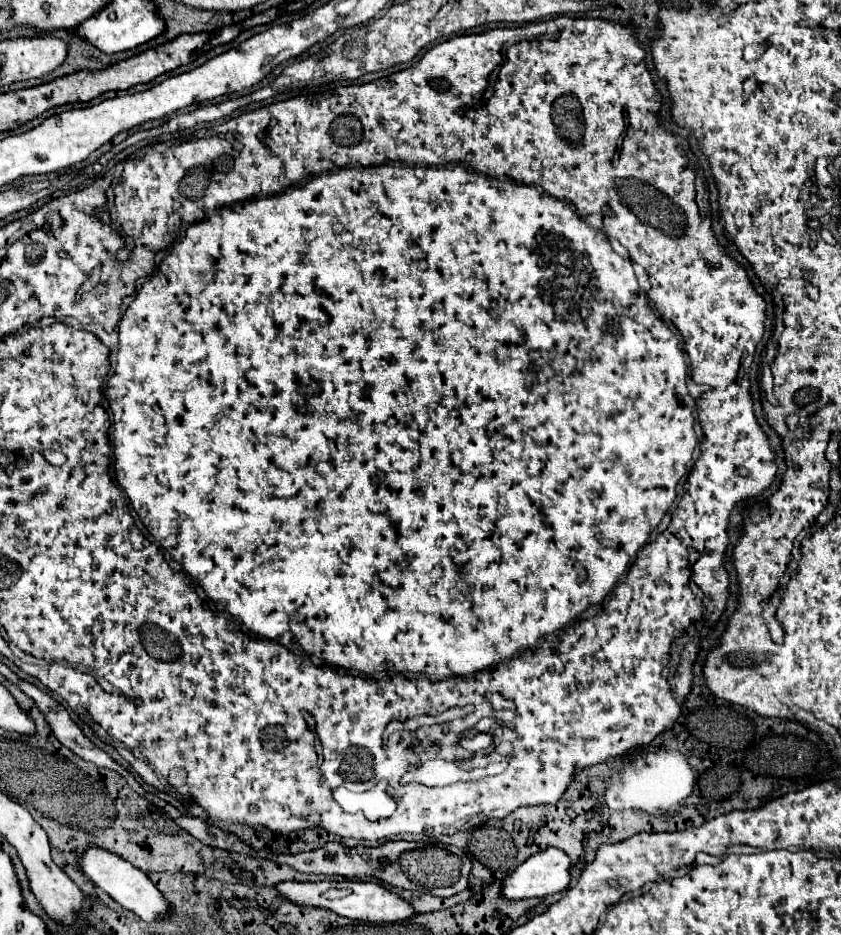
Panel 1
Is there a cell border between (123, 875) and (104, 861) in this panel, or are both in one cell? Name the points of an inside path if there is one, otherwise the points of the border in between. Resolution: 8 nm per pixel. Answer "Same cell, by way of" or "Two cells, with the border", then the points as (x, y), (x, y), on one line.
Same cell, by way of (114, 867)

